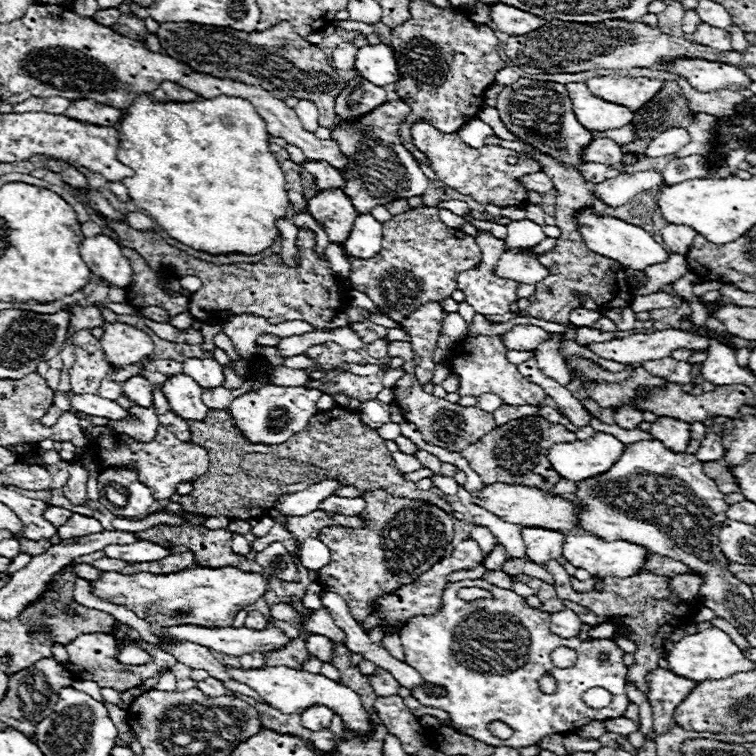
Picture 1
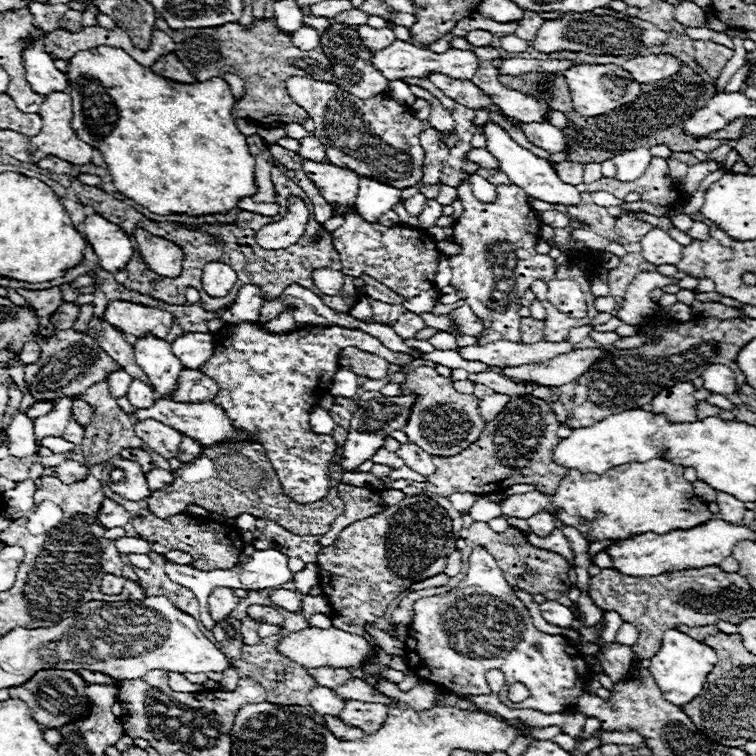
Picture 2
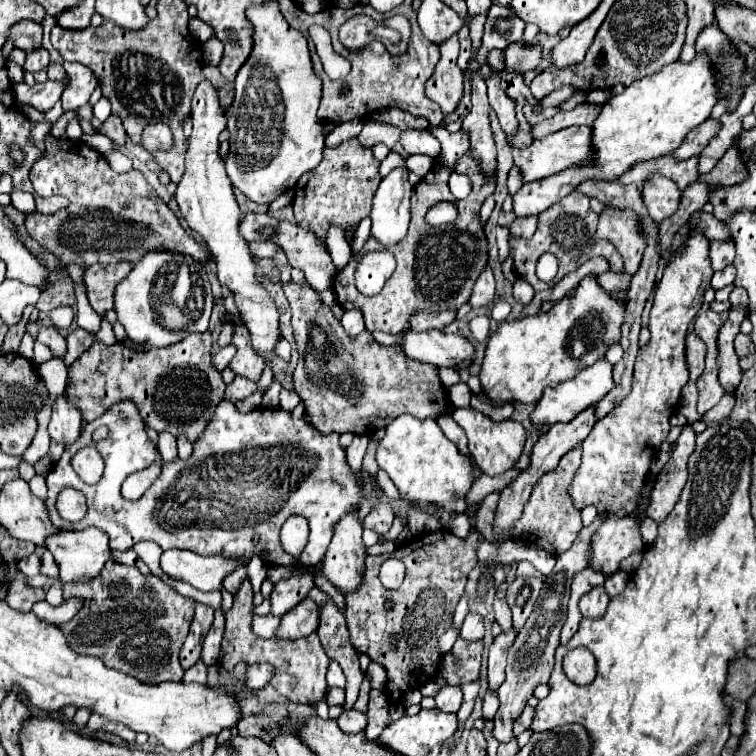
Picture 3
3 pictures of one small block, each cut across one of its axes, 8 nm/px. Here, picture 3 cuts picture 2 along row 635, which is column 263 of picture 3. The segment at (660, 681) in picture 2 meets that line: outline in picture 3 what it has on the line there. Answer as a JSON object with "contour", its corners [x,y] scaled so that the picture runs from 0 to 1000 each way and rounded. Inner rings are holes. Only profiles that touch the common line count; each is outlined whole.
{"contour":[[[339,878],[339,881],[328,881],[328,892],[325,892],[325,905],[328,910],[336,915],[347,907],[352,907],[357,902],[360,894],[360,881],[357,878]]]}

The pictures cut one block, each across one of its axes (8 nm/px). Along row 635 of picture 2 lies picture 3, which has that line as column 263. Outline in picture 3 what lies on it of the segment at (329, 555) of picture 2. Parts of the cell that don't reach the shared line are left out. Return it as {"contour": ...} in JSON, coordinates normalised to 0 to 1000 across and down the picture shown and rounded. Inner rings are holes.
{"contour":[[[312,431],[310,434],[310,447],[307,452],[312,455],[315,466],[312,471],[304,476],[304,487],[315,495],[323,497],[328,503],[341,503],[347,487],[352,484],[349,471],[344,471],[336,460],[333,460],[333,444],[328,437],[323,437],[323,431]]]}

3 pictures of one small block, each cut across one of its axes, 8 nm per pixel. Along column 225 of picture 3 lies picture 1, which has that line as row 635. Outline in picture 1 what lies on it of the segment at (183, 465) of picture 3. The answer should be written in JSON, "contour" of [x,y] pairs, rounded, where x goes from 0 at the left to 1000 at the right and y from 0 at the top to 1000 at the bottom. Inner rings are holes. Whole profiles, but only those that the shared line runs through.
{"contour":[[[608,767],[608,770],[598,770],[590,780],[587,780],[587,804],[582,812],[577,815],[550,815],[545,817],[529,836],[529,847],[534,854],[534,865],[537,865],[537,878],[550,884],[556,889],[556,894],[561,899],[579,899],[585,907],[590,907],[595,913],[595,923],[569,923],[563,921],[561,910],[548,910],[545,921],[569,937],[585,937],[595,944],[598,952],[598,963],[614,974],[624,974],[627,979],[651,984],[651,987],[661,987],[661,984],[672,984],[677,989],[690,989],[690,987],[706,987],[712,984],[720,974],[730,974],[730,971],[746,971],[746,968],[762,968],[767,960],[783,955],[783,952],[804,952],[804,950],[820,950],[825,947],[833,926],[828,921],[828,910],[825,910],[825,897],[831,889],[831,881],[825,878],[825,862],[815,854],[812,847],[746,847],[735,839],[728,836],[728,812],[717,810],[712,804],[698,804],[693,799],[693,791],[685,788],[677,780],[669,778],[659,778],[643,767]],[[614,775],[635,775],[643,778],[653,786],[653,794],[624,794],[624,796],[614,796],[606,791],[603,780],[614,778]],[[643,836],[648,839],[664,839],[661,847],[640,847],[638,839]],[[749,854],[754,860],[762,862],[762,878],[757,884],[738,884],[730,878],[728,873],[728,862]],[[794,862],[804,862],[807,865],[807,878],[796,878]],[[717,892],[730,892],[738,899],[738,915],[735,918],[717,918],[712,910],[712,899]],[[778,910],[799,910],[810,918],[810,931],[802,937],[780,937],[770,929],[770,918]],[[651,952],[664,952],[669,958],[675,958],[680,963],[680,971],[672,979],[661,979],[656,974],[651,974],[643,963],[646,955]]]}

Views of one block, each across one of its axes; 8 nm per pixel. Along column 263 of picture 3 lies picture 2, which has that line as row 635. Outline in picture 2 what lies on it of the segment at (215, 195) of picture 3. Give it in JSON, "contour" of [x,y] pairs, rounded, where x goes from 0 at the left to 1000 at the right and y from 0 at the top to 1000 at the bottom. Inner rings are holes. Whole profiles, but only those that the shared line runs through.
{"contour":[[[407,828],[397,836],[386,836],[381,841],[376,841],[368,852],[365,852],[365,860],[378,868],[381,873],[402,881],[402,884],[418,884],[418,881],[426,881],[426,878],[434,878],[434,881],[447,881],[447,884],[460,884],[460,881],[471,881],[476,884],[479,873],[484,868],[489,868],[492,862],[492,854],[471,841],[471,839],[460,839],[455,833],[447,833],[447,831],[415,831],[415,828]]]}

